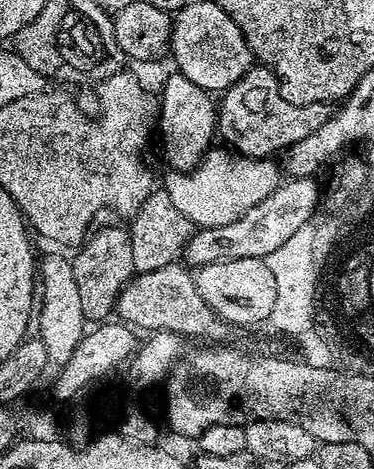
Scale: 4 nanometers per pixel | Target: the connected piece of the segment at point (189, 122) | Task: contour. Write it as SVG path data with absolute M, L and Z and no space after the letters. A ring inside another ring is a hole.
M172 74L163 84L163 97L157 100L157 128L163 131L163 156L171 163L170 167L176 172L190 172L203 161L203 155L211 151L213 141L217 136L217 104L212 93L201 90L189 82L189 78L178 74Z

